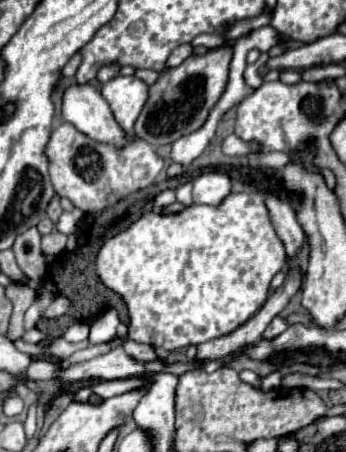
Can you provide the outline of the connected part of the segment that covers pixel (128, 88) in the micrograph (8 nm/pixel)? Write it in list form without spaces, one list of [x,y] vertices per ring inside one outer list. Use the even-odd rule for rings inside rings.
[[[116,76],[102,84],[102,96],[110,104],[118,126],[124,132],[134,130],[134,122],[146,102],[148,86],[136,76]]]

